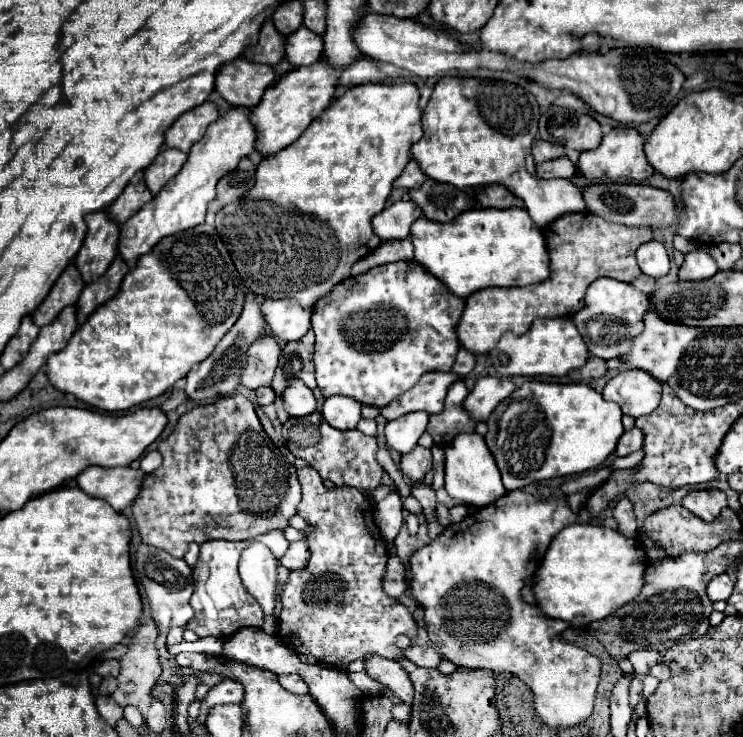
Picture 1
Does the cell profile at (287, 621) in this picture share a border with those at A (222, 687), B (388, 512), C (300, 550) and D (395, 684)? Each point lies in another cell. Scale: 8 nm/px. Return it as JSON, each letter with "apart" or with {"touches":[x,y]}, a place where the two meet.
{"A":"apart","B":{"touches":[378,527]},"C":{"touches":[307,560]},"D":{"touches":[379,655]}}

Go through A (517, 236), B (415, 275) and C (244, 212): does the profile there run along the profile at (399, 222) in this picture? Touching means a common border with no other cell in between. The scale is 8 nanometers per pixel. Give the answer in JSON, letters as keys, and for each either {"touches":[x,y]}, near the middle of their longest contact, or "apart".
{"A":{"touches":[411,225]},"B":"apart","C":{"touches":[372,223]}}

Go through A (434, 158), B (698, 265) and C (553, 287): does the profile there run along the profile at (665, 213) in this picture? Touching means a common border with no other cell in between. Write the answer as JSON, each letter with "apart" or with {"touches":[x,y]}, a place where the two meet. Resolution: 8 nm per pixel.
{"A":{"touches":[583,198]},"B":"apart","C":{"touches":[618,223]}}

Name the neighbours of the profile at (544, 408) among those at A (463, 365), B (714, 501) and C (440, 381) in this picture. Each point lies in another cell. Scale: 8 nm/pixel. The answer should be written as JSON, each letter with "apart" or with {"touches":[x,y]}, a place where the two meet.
{"A":"apart","B":"apart","C":"apart"}

